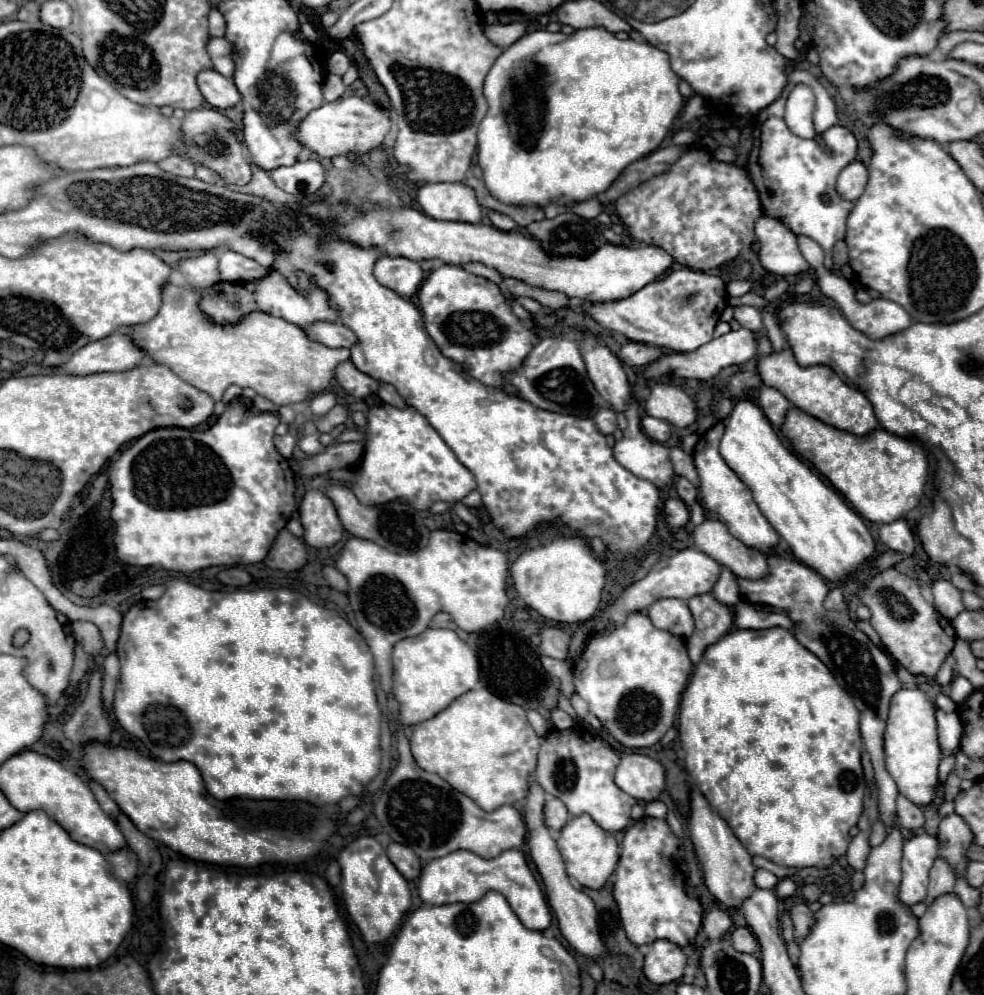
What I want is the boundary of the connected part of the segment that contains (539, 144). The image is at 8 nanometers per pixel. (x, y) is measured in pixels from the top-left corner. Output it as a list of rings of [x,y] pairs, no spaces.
[[[585,28],[577,30],[575,34],[563,34],[563,32],[547,32],[547,30],[533,30],[519,38],[513,46],[509,46],[491,66],[489,74],[485,76],[485,98],[489,102],[489,112],[479,124],[479,144],[477,144],[477,164],[483,170],[483,182],[491,196],[495,196],[499,202],[509,204],[509,206],[547,206],[549,202],[557,202],[563,206],[573,206],[577,202],[589,200],[605,192],[613,180],[635,160],[651,154],[665,138],[669,132],[673,120],[678,116],[683,108],[684,98],[679,92],[679,76],[671,70],[669,54],[647,44],[647,42],[637,42],[631,38],[617,38],[615,34],[603,30],[603,28]]]

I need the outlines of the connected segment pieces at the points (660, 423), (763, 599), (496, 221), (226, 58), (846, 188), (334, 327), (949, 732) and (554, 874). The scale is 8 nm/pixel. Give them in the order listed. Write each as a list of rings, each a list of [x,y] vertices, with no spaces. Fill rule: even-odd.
[[[643,416],[643,430],[647,432],[649,438],[657,442],[667,442],[671,438],[671,424],[653,416]]]
[[[767,556],[767,574],[759,580],[747,580],[737,576],[739,594],[743,600],[751,604],[767,604],[775,610],[781,610],[785,616],[793,622],[793,634],[795,638],[813,652],[835,676],[835,680],[847,690],[847,694],[853,698],[857,710],[861,712],[861,738],[865,742],[867,752],[871,754],[871,764],[875,768],[875,782],[879,786],[879,814],[885,822],[887,830],[893,824],[895,816],[895,800],[899,796],[899,790],[895,786],[895,780],[885,770],[885,758],[883,758],[883,732],[887,722],[887,710],[891,696],[903,688],[901,680],[897,678],[895,664],[891,658],[875,646],[851,620],[851,614],[827,610],[823,606],[827,594],[831,592],[831,586],[807,564],[799,560],[789,560],[781,556]]]
[[[489,212],[489,220],[491,220],[491,224],[493,224],[497,230],[503,230],[503,232],[513,232],[513,230],[517,230],[517,224],[515,224],[509,216],[503,216],[503,214],[497,214],[497,212]]]
[[[213,38],[207,46],[209,54],[211,54],[211,60],[213,60],[213,68],[227,76],[227,78],[233,78],[233,72],[235,72],[235,58],[233,58],[233,50],[235,46],[227,40],[227,38]]]
[[[857,160],[847,164],[837,178],[837,192],[851,202],[863,194],[865,186],[867,186],[867,168],[863,166],[863,162]]]
[[[313,322],[303,332],[327,348],[351,348],[355,344],[355,334],[341,322]]]
[[[937,708],[937,726],[939,726],[939,744],[943,754],[959,748],[963,736],[963,722],[957,712],[943,712]]]
[[[533,778],[529,780],[529,784],[531,784],[531,790],[529,790],[527,804],[525,804],[525,822],[527,822],[527,828],[529,828],[529,848],[531,848],[531,858],[533,858],[537,870],[539,870],[539,874],[543,878],[547,900],[549,900],[549,904],[551,904],[557,920],[559,920],[559,928],[561,928],[561,934],[565,936],[565,940],[579,954],[583,954],[585,958],[597,960],[597,958],[607,954],[607,946],[605,946],[601,934],[597,934],[597,910],[595,910],[595,904],[587,894],[583,894],[581,890],[575,890],[571,886],[569,876],[565,872],[563,858],[561,858],[561,854],[557,850],[557,844],[555,844],[555,840],[551,838],[549,830],[543,824],[545,792]]]

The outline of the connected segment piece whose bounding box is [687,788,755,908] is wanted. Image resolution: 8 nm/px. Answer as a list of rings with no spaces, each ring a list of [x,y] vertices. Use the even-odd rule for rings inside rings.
[[[697,788],[689,792],[689,800],[691,800],[691,816],[687,828],[691,842],[695,846],[695,854],[703,866],[705,884],[719,904],[727,908],[739,908],[739,902],[743,902],[743,898],[751,894],[751,886],[755,886],[753,882],[755,866],[751,864],[751,854],[747,854],[743,844],[735,838],[729,824],[717,812],[711,810],[711,806]]]

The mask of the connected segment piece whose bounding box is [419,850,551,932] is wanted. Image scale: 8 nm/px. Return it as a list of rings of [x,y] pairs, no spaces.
[[[455,850],[443,858],[435,858],[425,864],[419,878],[419,896],[427,904],[453,904],[453,902],[477,902],[487,890],[501,892],[523,926],[531,930],[545,930],[551,924],[551,910],[545,894],[527,866],[525,854],[519,850],[505,850],[497,858],[485,860],[469,850]]]

